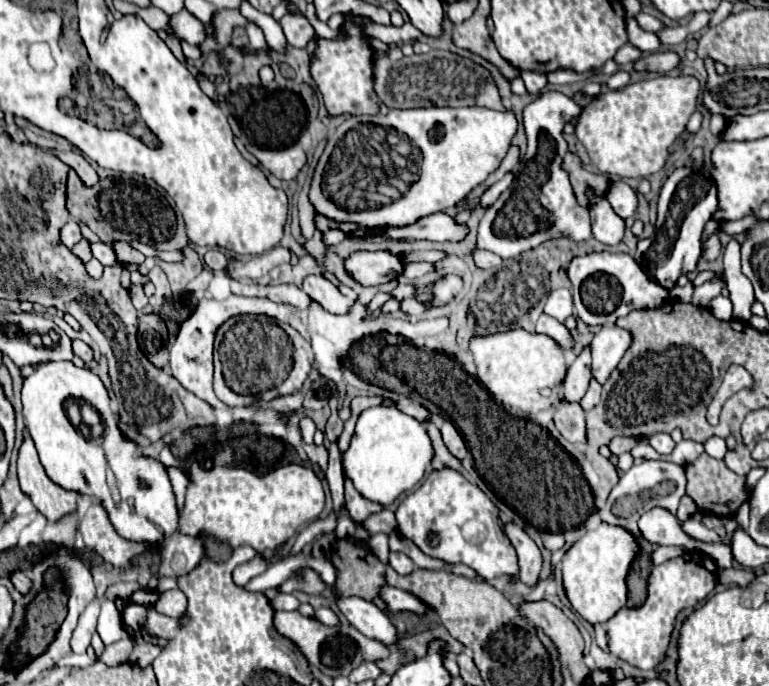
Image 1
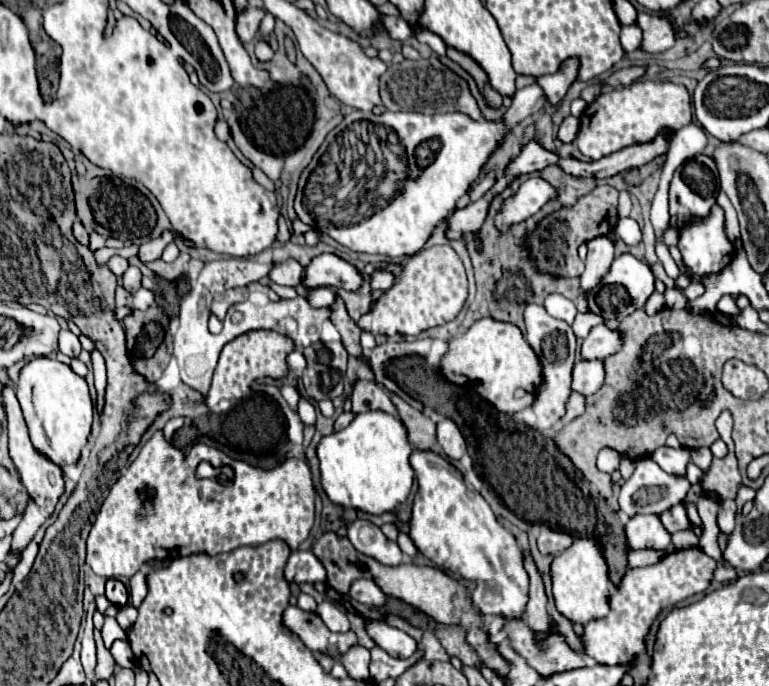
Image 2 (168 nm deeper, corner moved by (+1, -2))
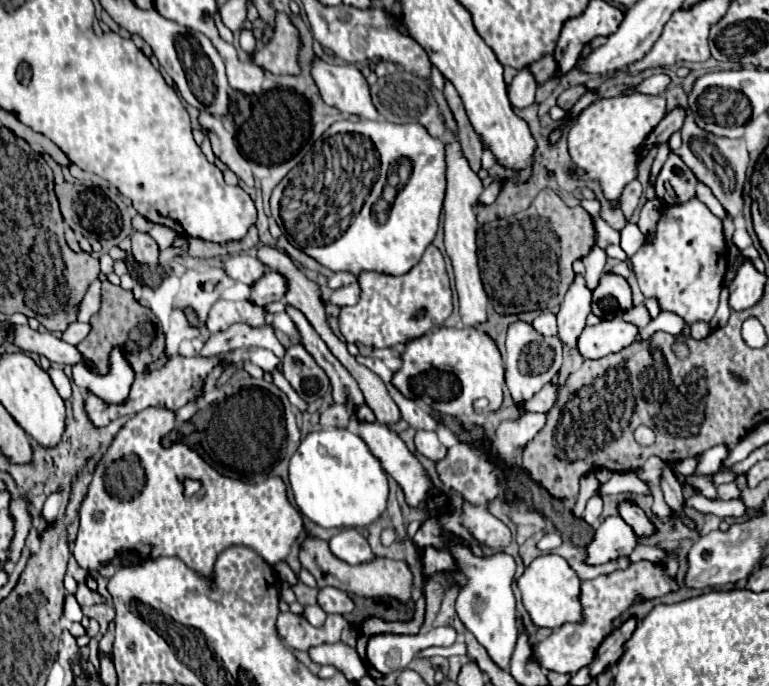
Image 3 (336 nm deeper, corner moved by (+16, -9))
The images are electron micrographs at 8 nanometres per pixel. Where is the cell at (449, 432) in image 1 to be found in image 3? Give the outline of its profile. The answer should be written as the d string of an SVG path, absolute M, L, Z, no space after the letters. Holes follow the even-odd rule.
M426 430L416 432L416 450L418 450L420 454L424 454L426 458L434 460L434 462L442 460L442 458L446 456L446 452L448 452L446 446L440 444L436 432L426 432Z

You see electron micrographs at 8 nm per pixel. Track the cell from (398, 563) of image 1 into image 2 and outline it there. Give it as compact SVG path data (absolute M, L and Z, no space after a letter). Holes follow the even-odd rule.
M355 519L347 527L347 537L353 543L353 547L369 555L383 565L401 565L403 563L403 553L395 541L389 541L377 525L373 525L367 519Z

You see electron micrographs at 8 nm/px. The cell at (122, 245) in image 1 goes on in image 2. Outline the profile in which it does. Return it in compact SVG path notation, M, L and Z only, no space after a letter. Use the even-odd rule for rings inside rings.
M173 229L163 231L161 237L149 239L147 243L140 245L138 258L140 261L155 261L155 259L159 259L161 253L163 253L163 249L167 247L167 243L171 243L171 241L175 241L175 239L183 239L183 235L179 235L179 233L173 231Z

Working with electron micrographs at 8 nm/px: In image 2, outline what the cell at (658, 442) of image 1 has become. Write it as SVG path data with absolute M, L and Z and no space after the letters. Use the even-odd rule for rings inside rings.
M659 447L651 459L663 467L669 475L679 475L685 477L685 469L689 463L689 449L669 449L669 447Z

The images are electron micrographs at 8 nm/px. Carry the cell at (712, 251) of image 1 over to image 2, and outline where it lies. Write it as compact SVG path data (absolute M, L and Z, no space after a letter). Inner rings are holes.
M719 205L711 207L711 215L707 219L689 219L687 227L679 231L679 243L683 265L689 269L689 279L693 283L699 283L703 275L713 275L721 273L733 259L733 243L725 235L725 213Z

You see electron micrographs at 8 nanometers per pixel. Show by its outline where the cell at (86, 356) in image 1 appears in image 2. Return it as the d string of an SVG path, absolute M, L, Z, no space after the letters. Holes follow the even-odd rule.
M61 329L59 331L59 351L69 355L69 357L77 357L81 353L79 337L73 335L69 329Z

